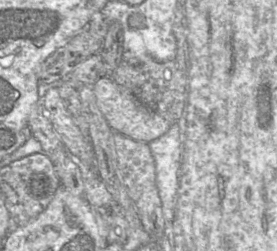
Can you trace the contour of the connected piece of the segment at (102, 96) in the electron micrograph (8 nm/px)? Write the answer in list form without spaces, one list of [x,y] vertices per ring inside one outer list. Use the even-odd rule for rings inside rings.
[[[111,76],[99,77],[93,84],[92,90],[100,111],[116,133],[148,144],[165,134],[172,125],[118,85]]]

